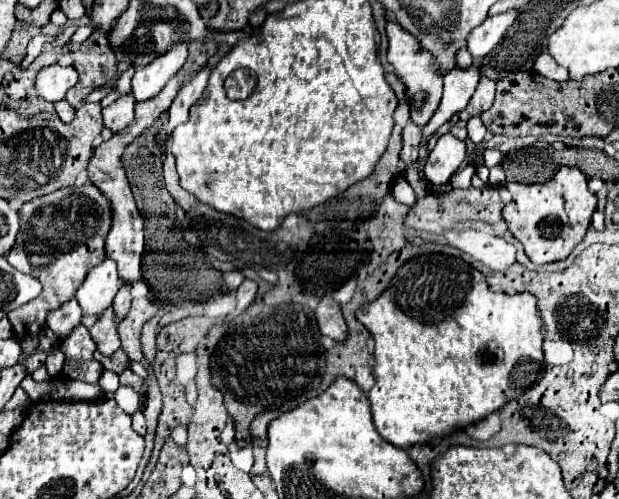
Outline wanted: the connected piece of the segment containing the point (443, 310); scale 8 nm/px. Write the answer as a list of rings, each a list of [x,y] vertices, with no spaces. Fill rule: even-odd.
[[[422,255],[418,259],[408,261],[400,269],[400,273],[394,277],[394,281],[390,283],[390,289],[386,289],[386,293],[382,293],[382,297],[378,297],[378,301],[372,301],[370,305],[364,305],[358,311],[358,321],[372,333],[372,337],[376,341],[376,351],[374,351],[376,365],[372,369],[372,373],[376,377],[376,385],[368,393],[376,431],[382,435],[382,439],[386,439],[388,443],[402,447],[402,449],[408,449],[412,445],[426,445],[436,437],[448,437],[454,431],[462,429],[464,425],[486,419],[490,413],[502,409],[508,399],[516,399],[524,391],[524,387],[530,387],[536,381],[538,369],[534,365],[542,363],[542,357],[544,357],[542,355],[542,319],[540,319],[540,313],[536,307],[536,299],[530,293],[516,293],[516,295],[494,293],[486,285],[486,279],[480,271],[476,271],[462,259],[446,257],[446,255]]]

